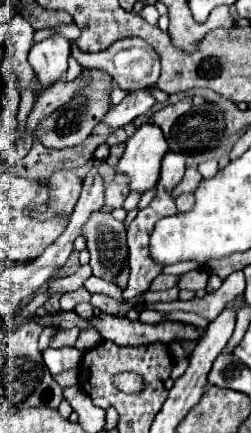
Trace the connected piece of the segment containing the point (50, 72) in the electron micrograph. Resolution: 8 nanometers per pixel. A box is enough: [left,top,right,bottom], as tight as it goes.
[29,35,71,89]

